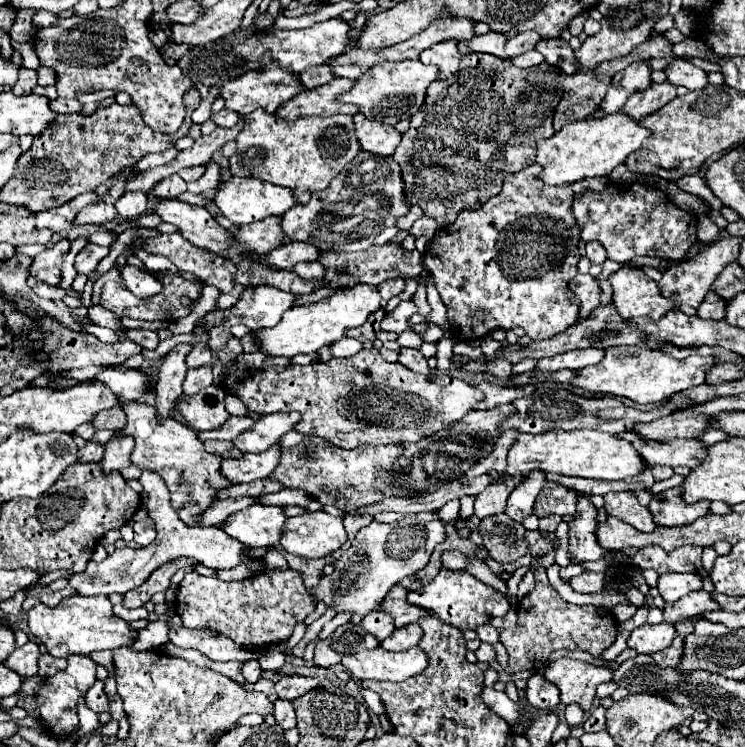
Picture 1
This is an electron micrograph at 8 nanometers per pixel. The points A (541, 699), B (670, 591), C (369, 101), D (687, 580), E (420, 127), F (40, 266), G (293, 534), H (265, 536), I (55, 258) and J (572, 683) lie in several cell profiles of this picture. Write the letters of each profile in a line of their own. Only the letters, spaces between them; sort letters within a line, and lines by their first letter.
A
B D
C
E
F I
G
H
J

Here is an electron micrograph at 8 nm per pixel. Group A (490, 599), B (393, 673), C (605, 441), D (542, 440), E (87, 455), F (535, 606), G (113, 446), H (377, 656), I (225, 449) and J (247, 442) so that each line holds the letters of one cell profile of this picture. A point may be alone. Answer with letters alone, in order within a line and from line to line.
A
B H
C D
E
F
G
I
J

